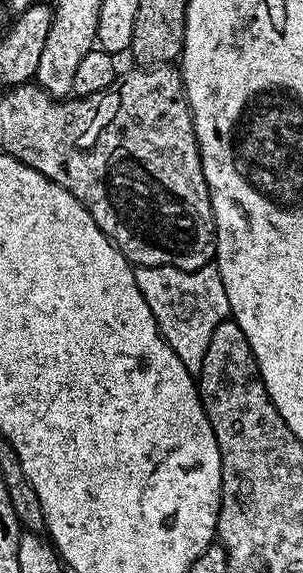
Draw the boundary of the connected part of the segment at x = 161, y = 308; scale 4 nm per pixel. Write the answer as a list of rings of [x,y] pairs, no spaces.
[[[207,263],[196,271],[184,271],[171,265],[140,265],[134,269],[136,287],[140,287],[140,295],[144,295],[144,303],[148,303],[148,311],[156,319],[162,338],[176,351],[180,363],[189,373],[195,375],[202,369],[204,355],[208,351],[208,343],[212,343],[212,333],[220,323],[230,317],[228,291],[224,291],[224,279],[220,279],[217,264]]]

